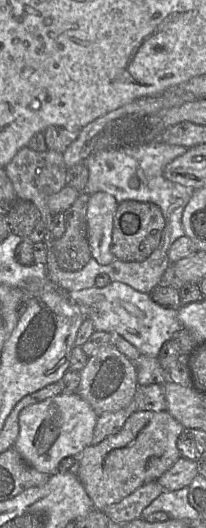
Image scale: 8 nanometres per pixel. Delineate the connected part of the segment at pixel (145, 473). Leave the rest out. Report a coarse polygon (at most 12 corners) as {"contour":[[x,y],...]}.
{"contour":[[134,412],[78,456],[95,509],[157,480],[181,457],[184,426]]}

